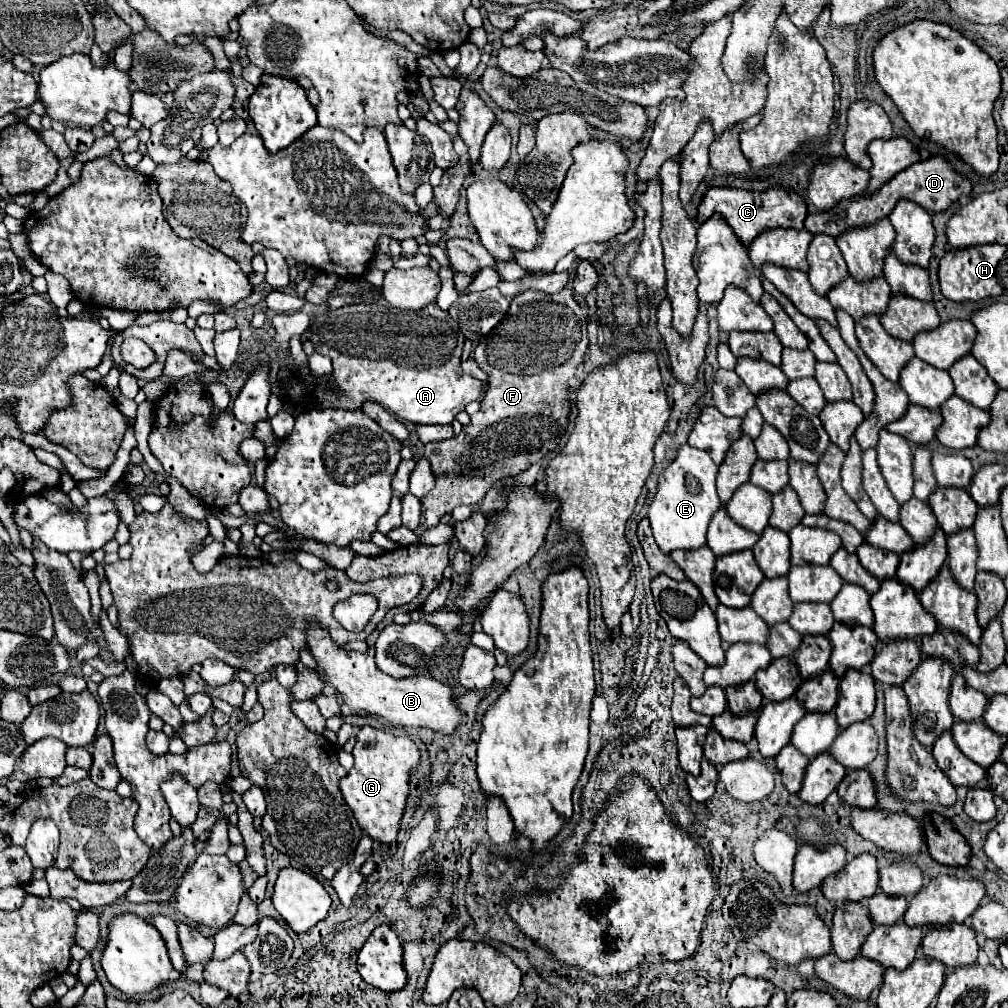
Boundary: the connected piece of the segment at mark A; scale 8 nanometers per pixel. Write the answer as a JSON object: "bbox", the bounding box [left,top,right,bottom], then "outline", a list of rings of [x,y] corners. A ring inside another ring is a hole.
{"bbox":[309,304,483,424],"outline":[[[353,304],[353,306],[343,306],[339,310],[329,310],[321,316],[315,318],[313,326],[311,326],[311,338],[309,338],[317,352],[319,354],[325,354],[333,360],[333,378],[337,382],[337,396],[335,392],[331,392],[331,396],[321,396],[321,406],[323,408],[361,408],[361,404],[365,400],[373,400],[373,402],[379,402],[383,408],[391,410],[397,418],[401,420],[407,420],[407,422],[415,422],[415,424],[451,424],[455,420],[455,416],[465,410],[465,406],[473,400],[479,400],[481,392],[483,392],[483,382],[465,374],[461,370],[461,350],[463,350],[463,342],[465,342],[465,336],[461,332],[461,328],[455,324],[455,320],[451,320],[451,316],[447,312],[443,312],[437,304],[427,304],[425,308],[421,310],[399,310],[399,308],[393,308],[393,306],[387,306],[387,304]]]}

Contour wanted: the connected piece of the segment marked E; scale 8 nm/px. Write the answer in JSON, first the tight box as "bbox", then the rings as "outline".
{"bbox":[649,444,721,554],"outline":[[[689,444],[679,448],[673,464],[661,474],[659,490],[649,506],[651,530],[663,554],[671,554],[673,550],[699,550],[707,544],[707,528],[715,512],[721,508],[715,480],[717,466],[707,456],[707,452],[691,448]]]}

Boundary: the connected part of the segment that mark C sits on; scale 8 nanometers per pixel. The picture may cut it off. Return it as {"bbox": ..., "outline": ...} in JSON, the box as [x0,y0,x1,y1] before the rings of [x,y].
{"bbox":[697,188,807,248],"outline":[[[711,188],[703,202],[699,204],[697,222],[709,220],[713,214],[719,214],[735,232],[739,242],[749,248],[751,242],[765,230],[773,228],[795,228],[803,230],[803,220],[807,216],[807,206],[803,198],[799,198],[793,192],[787,192],[783,188],[771,188],[767,192],[747,192],[747,190],[735,190],[735,188]]]}

